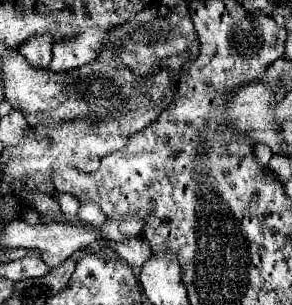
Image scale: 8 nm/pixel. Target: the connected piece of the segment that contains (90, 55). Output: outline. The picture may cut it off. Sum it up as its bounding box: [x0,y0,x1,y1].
[49,26,107,72]

